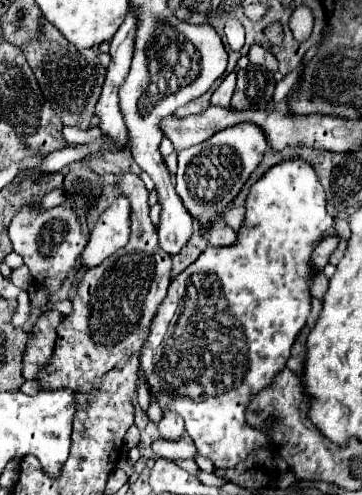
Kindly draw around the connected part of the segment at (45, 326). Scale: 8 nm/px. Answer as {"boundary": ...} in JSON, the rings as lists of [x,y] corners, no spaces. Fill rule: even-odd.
{"boundary":[[[47,311],[31,327],[31,343],[27,343],[27,351],[23,351],[23,379],[33,379],[49,361],[55,343],[55,327],[61,323],[61,317],[59,311]]]}

